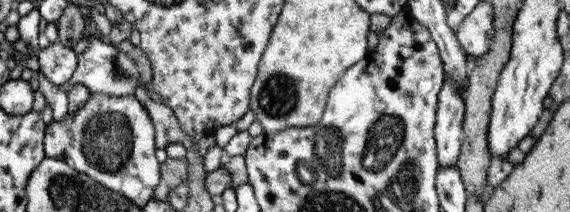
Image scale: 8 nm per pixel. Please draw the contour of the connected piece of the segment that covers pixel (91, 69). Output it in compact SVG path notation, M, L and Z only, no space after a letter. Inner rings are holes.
M90 37L88 48L77 57L77 67L69 85L79 82L91 93L104 93L113 97L134 95L137 86L140 85L141 76L137 64L112 44L104 44L98 38Z

